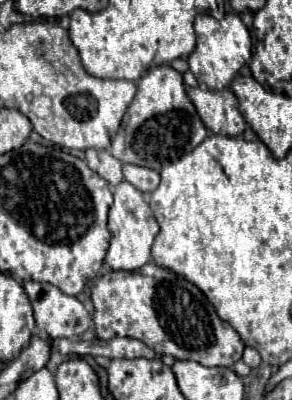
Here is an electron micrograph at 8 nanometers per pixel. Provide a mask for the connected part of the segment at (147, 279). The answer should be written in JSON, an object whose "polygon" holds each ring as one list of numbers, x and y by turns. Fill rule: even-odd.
{"polygon":[[152,262,140,270,132,270,132,272,118,270,118,272,108,272,100,276,100,280,94,284,90,292,90,298,94,302,94,332,96,332,96,338,100,340,110,340,114,336,130,336,130,338,142,340,156,354,170,354,176,360,194,360,204,366,230,368,234,366,234,362,242,358,244,342,240,340,240,336,228,322,218,318,208,298,182,276,170,270,158,268]]}

